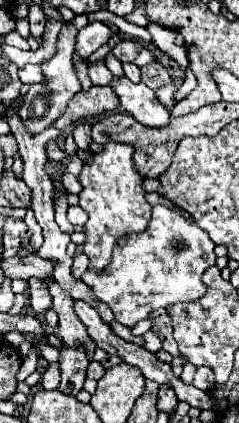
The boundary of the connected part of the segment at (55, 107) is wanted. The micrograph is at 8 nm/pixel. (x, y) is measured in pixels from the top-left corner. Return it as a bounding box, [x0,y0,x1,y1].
[19,23,81,133]

